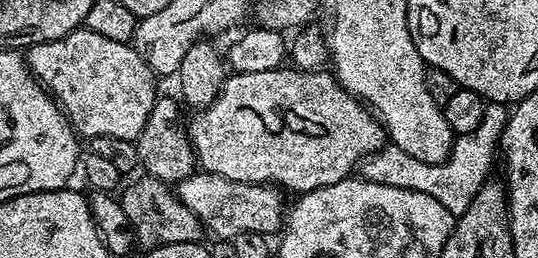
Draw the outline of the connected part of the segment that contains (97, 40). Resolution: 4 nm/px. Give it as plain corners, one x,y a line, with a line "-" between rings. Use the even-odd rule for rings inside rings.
81,26
75,32
57,40
33,44
27,49
26,59
29,70
64,109
64,115
81,137
109,136
126,138
133,142
139,138
158,97
158,77
150,70
148,63
136,53
131,43
123,44
110,38
102,38
102,34
94,34
90,29

